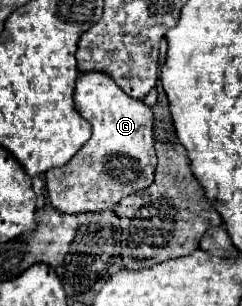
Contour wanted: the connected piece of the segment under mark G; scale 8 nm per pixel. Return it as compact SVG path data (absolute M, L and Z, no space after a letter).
M85 72L77 78L73 102L77 112L89 120L91 138L65 166L45 172L49 200L65 214L113 210L123 196L147 188L155 178L153 112L141 100L121 92L113 78L101 72Z

